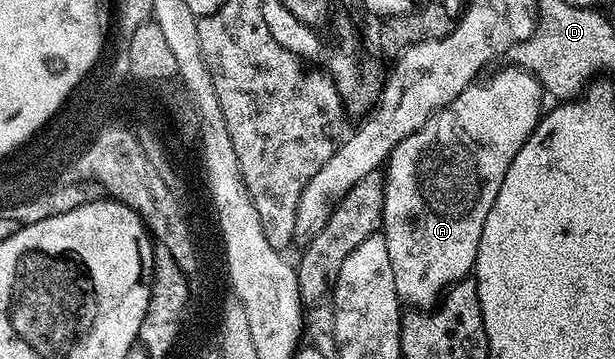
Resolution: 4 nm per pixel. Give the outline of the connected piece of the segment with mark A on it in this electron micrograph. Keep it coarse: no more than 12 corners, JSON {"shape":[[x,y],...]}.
{"shape":[[512,64],[383,167],[405,307],[473,273],[482,224],[542,117]]}

